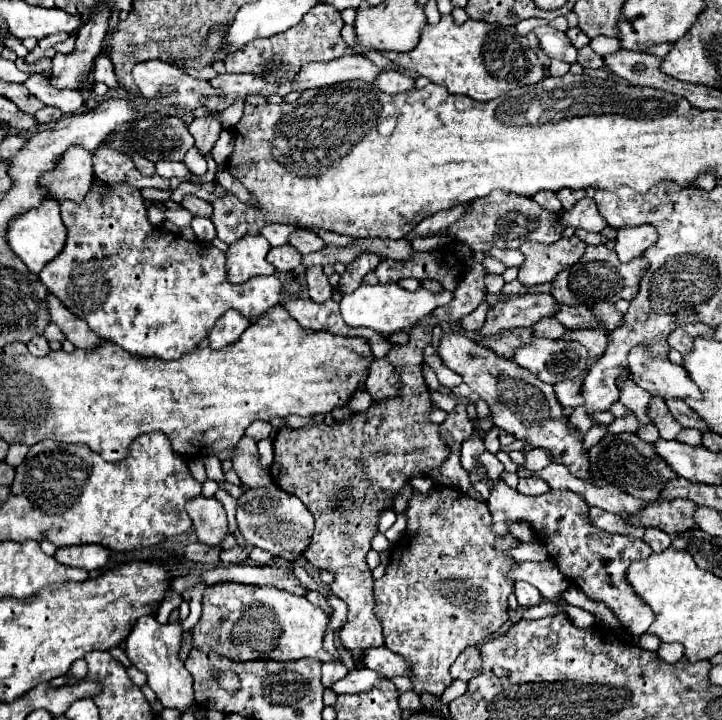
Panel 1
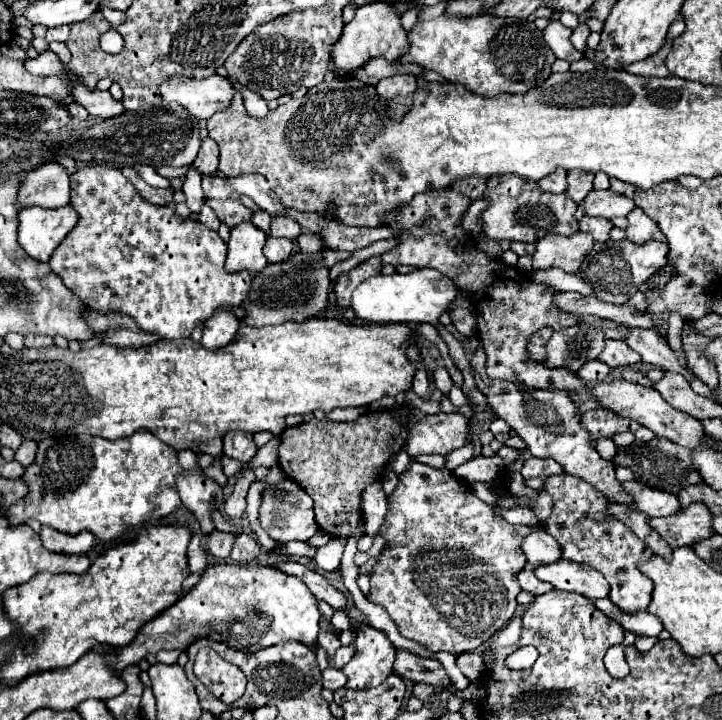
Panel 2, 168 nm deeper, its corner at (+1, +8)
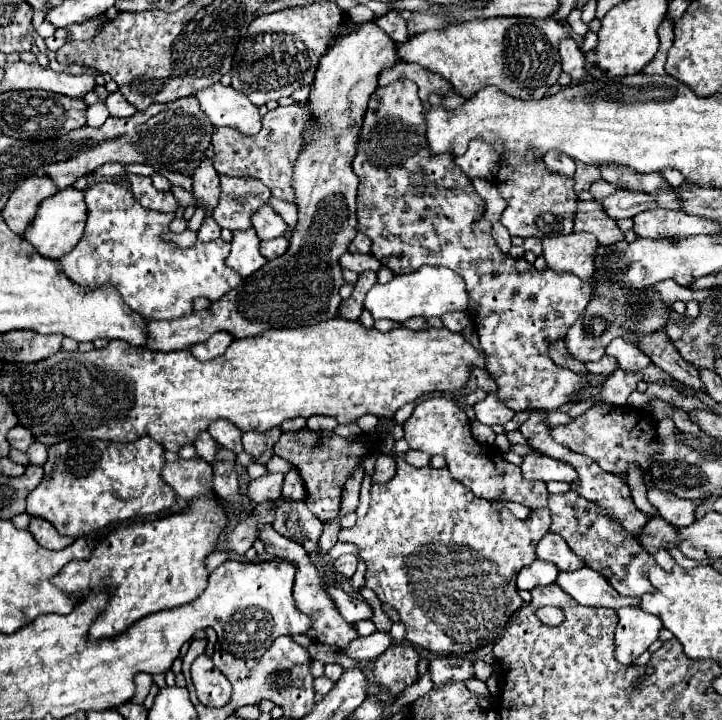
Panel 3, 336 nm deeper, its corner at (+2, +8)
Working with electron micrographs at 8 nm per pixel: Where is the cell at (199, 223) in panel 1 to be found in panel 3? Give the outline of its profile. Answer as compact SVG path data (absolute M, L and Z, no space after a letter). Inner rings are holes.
M207 214L205 220L203 220L203 224L201 224L201 228L199 228L199 232L197 232L197 236L199 236L201 242L209 242L209 240L217 240L219 232L221 232L219 224L213 220L211 214Z

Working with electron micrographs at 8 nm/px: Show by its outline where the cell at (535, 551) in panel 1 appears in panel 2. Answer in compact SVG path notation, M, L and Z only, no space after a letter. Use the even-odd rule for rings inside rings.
M538 530L538 532L532 532L530 536L526 536L522 542L522 550L528 556L528 562L532 562L536 566L552 564L562 558L560 544L554 540L554 536L550 536L544 530Z

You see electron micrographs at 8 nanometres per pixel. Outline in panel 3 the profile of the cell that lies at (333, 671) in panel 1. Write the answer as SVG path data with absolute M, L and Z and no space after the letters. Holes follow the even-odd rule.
M375 632L367 638L357 638L343 652L353 660L371 660L383 654L391 644L391 636L387 632Z

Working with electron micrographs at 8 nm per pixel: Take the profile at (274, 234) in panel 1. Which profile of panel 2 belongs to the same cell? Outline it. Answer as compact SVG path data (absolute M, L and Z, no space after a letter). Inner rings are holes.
M256 210L256 212L252 214L252 224L254 224L256 228L264 230L264 232L270 230L270 220L272 220L272 216L270 216L266 210Z

